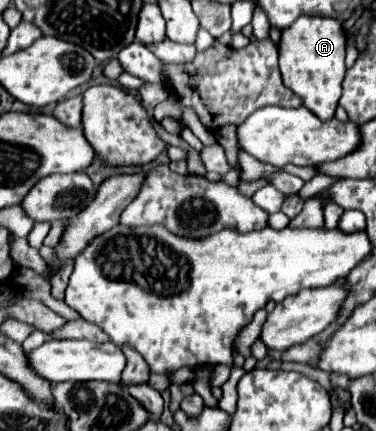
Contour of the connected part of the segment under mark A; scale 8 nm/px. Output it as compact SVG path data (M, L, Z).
M299 16L289 28L281 32L279 68L283 84L291 88L307 110L319 120L327 122L335 116L341 98L341 84L345 78L345 32L339 20L323 16Z

